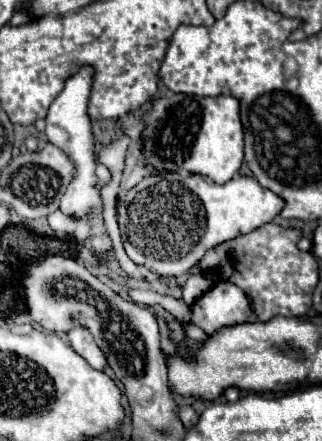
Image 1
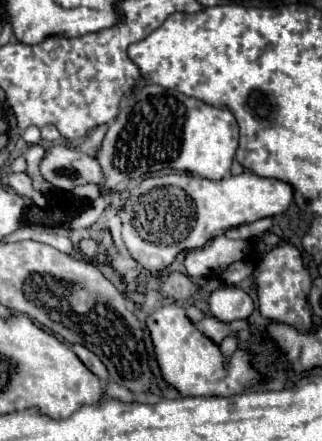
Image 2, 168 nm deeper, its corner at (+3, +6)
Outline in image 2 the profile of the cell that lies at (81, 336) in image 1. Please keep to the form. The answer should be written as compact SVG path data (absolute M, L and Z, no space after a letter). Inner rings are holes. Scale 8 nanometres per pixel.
M74 344L72 350L78 354L78 358L86 364L86 368L88 368L90 372L94 372L100 380L108 380L108 370L106 370L106 366L98 360L98 356L96 356L94 352L90 352L90 350L88 350L86 346L82 346L82 344Z

